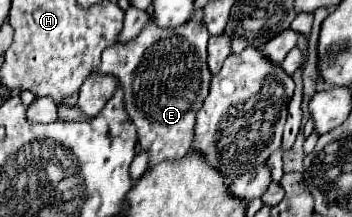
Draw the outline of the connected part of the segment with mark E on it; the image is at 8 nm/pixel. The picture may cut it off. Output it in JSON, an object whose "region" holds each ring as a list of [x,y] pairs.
{"region":[[[188,21],[176,29],[160,29],[146,23],[140,35],[126,45],[102,51],[100,67],[92,75],[112,75],[124,85],[126,107],[138,129],[138,143],[148,151],[148,169],[162,161],[178,161],[192,147],[196,111],[208,95],[212,73],[206,65],[208,31],[200,21]]]}

